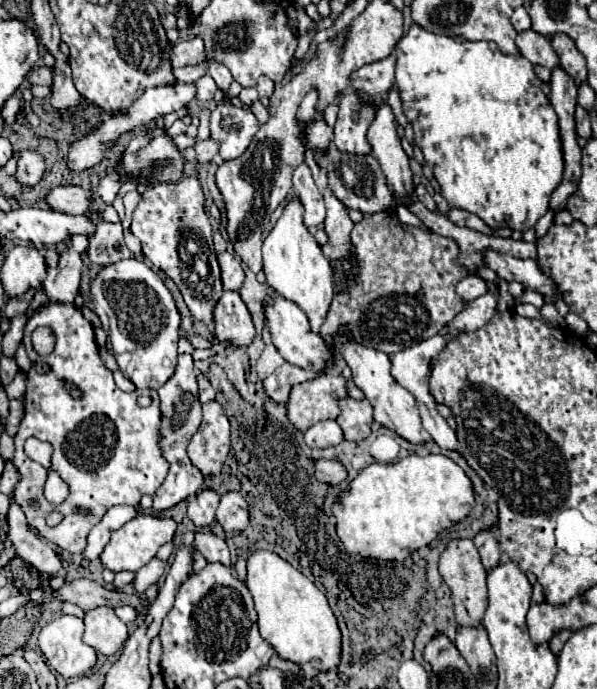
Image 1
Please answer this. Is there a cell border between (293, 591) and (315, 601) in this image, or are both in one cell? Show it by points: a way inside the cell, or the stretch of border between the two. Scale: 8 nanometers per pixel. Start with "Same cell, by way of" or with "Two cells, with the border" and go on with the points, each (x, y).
Same cell, by way of (300, 605)

